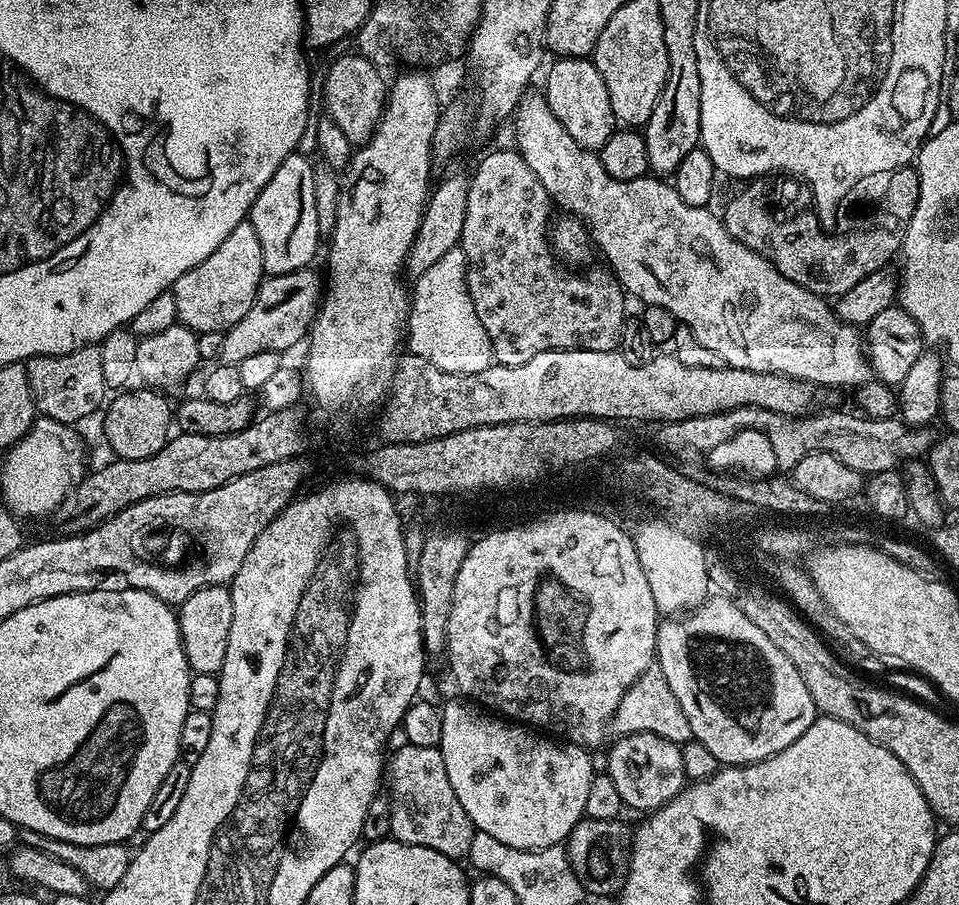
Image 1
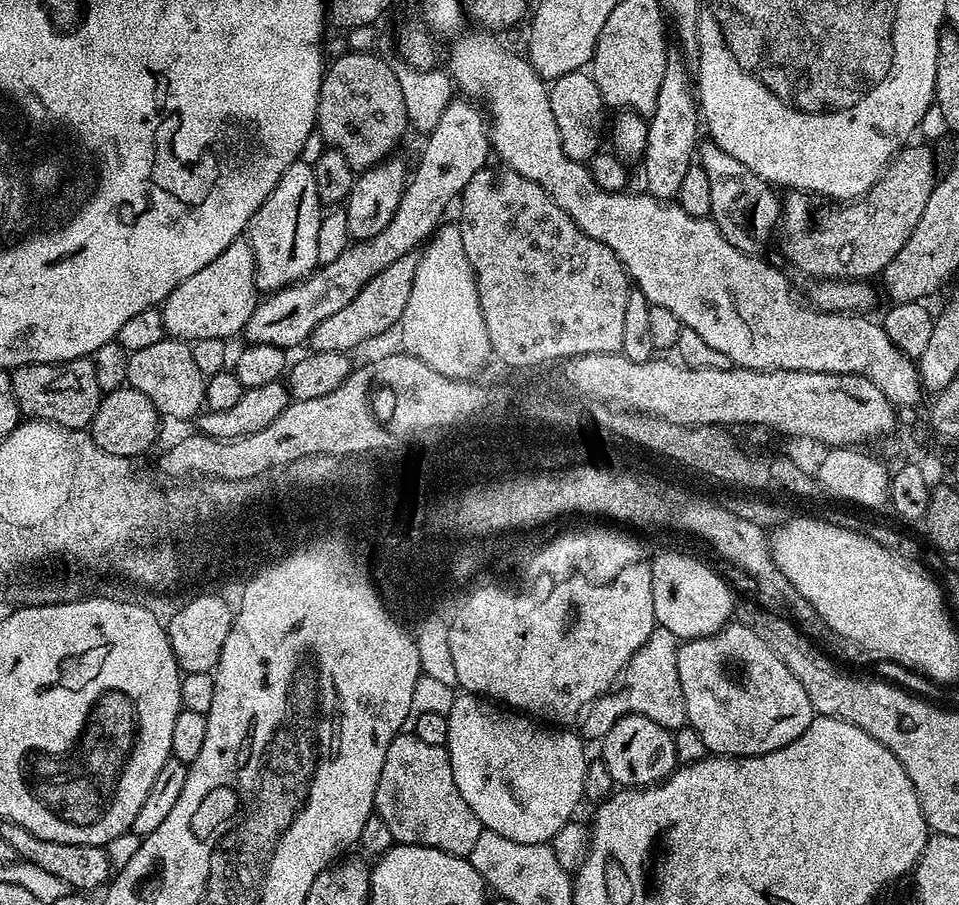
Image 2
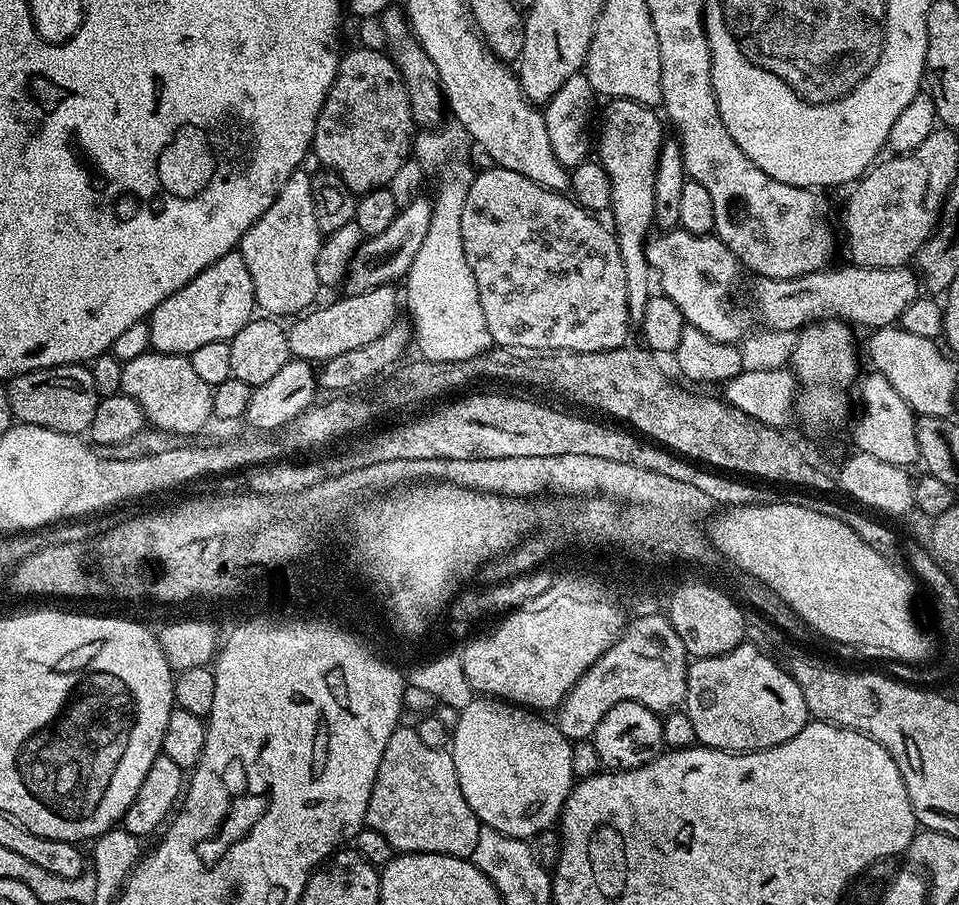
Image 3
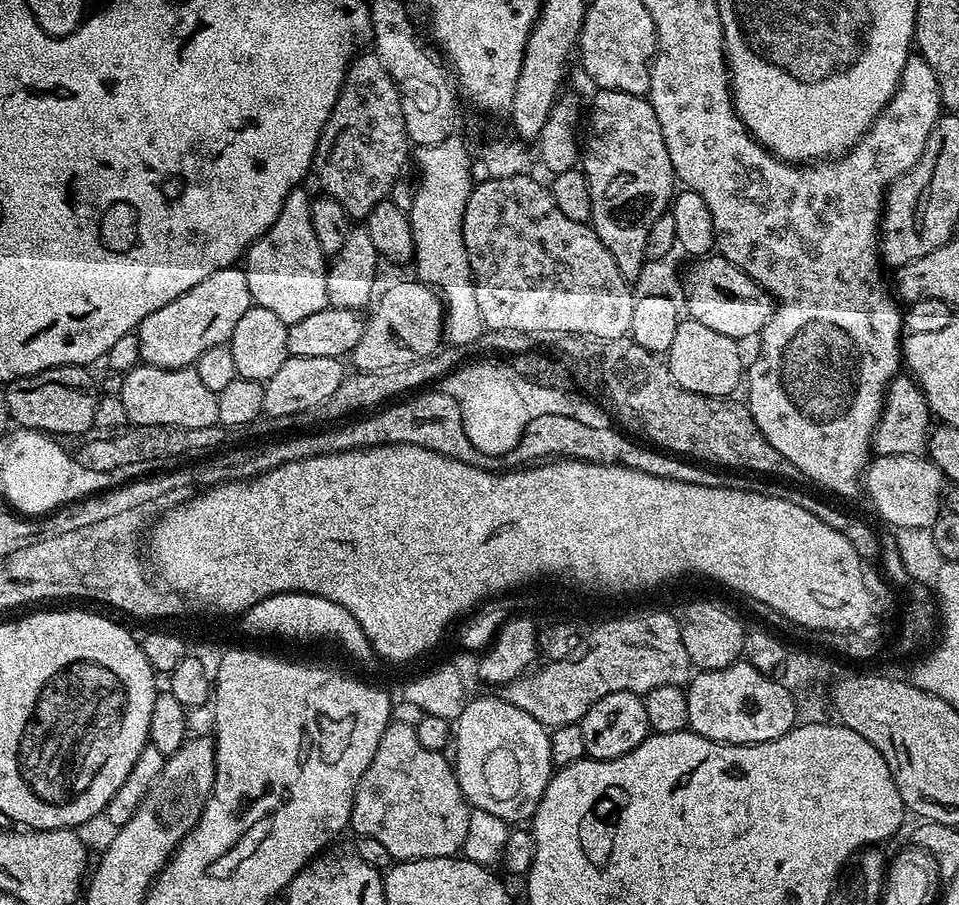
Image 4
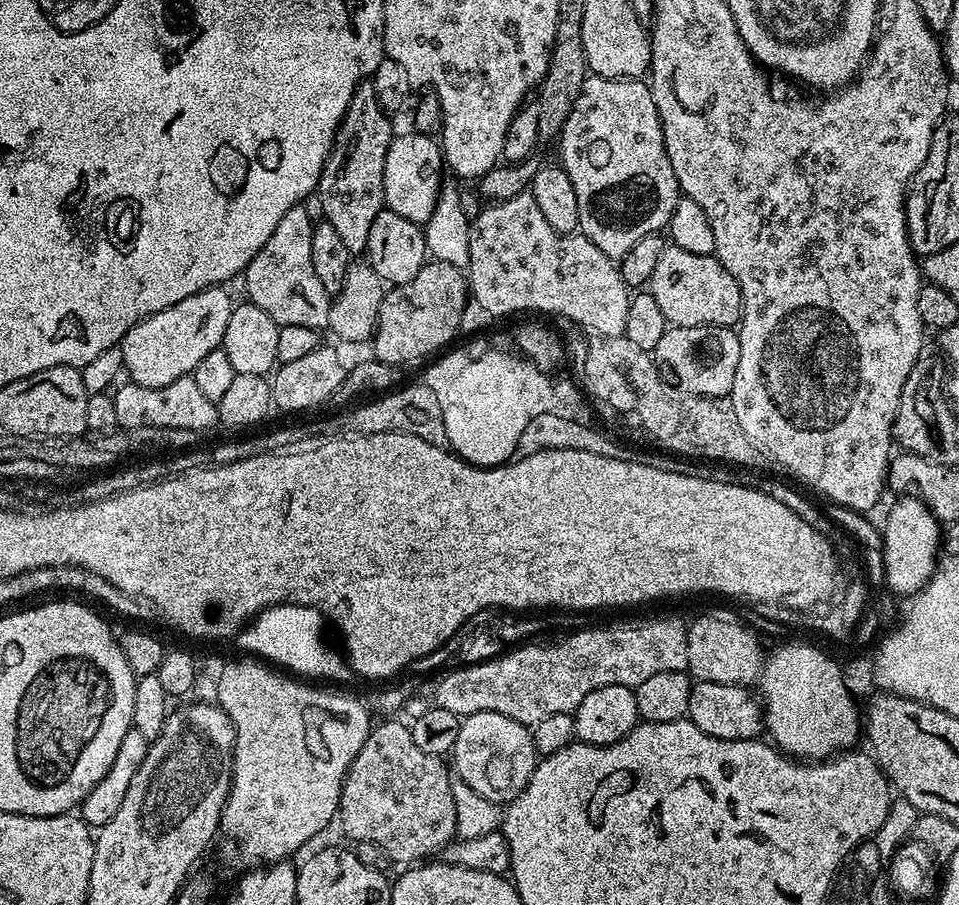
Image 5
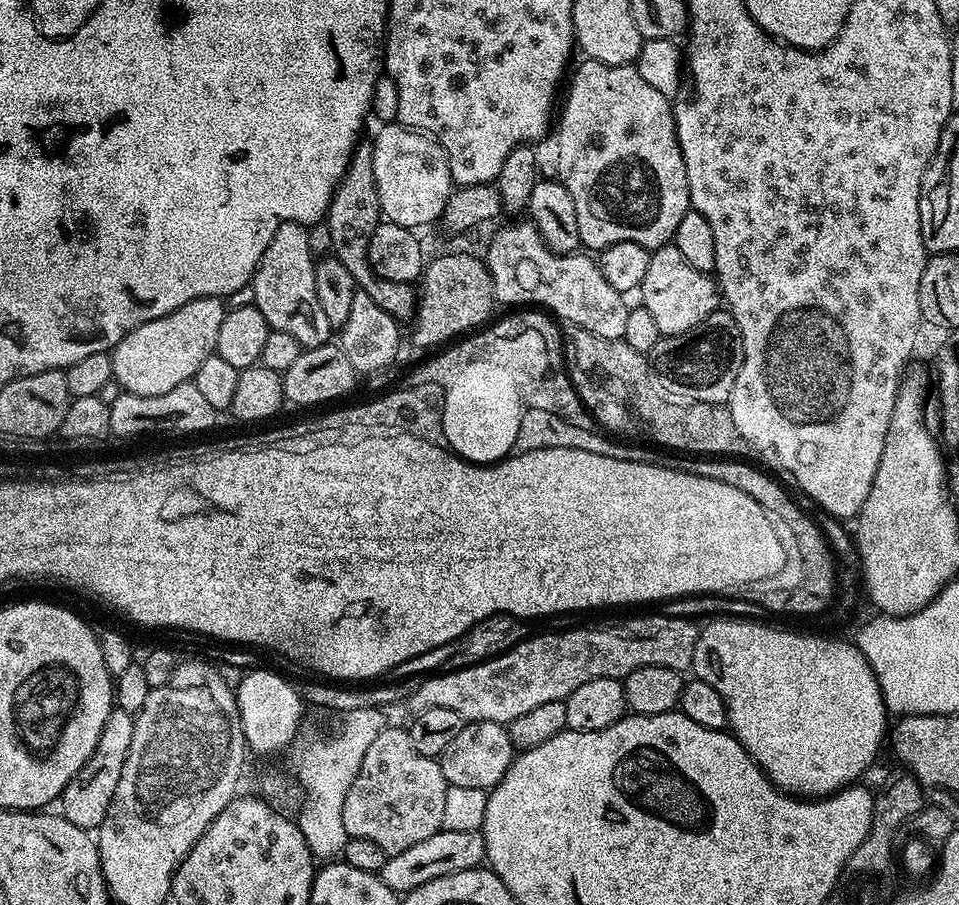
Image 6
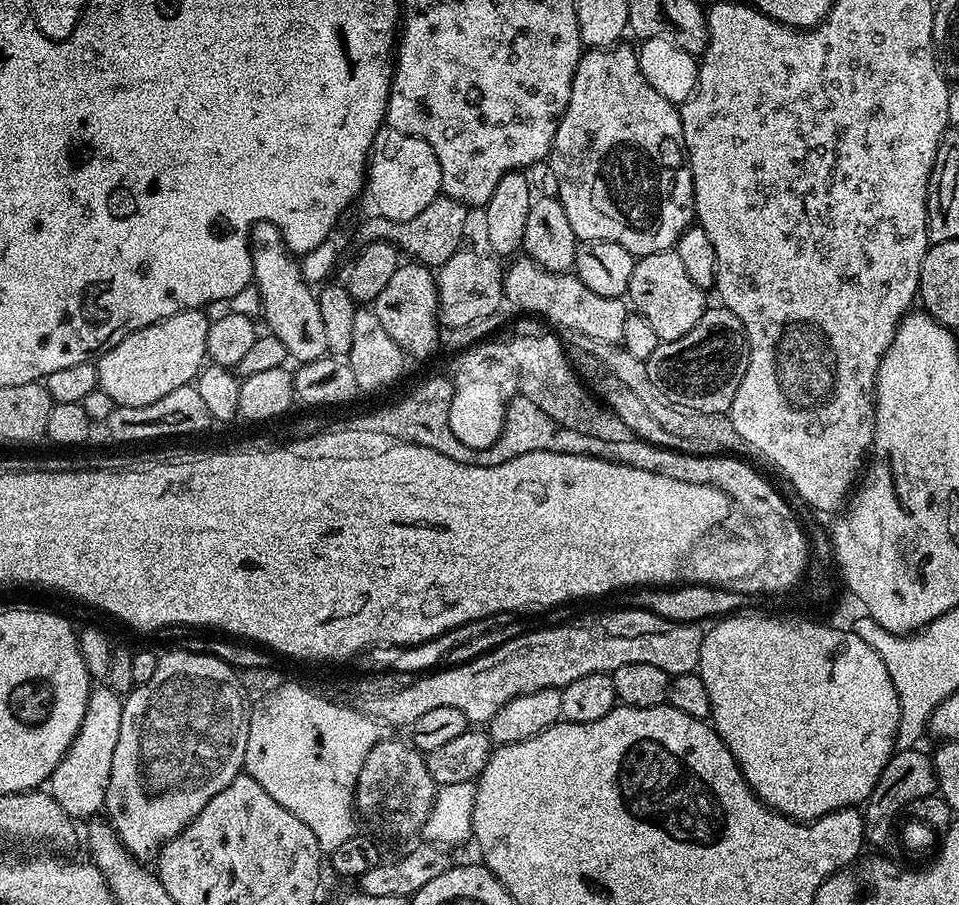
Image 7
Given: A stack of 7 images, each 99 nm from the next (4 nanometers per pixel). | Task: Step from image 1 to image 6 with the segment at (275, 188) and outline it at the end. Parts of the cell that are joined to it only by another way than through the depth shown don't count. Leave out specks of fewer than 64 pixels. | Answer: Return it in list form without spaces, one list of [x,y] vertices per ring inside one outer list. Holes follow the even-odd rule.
[[[289,220],[280,223],[278,230],[274,230],[274,238],[262,254],[250,285],[254,290],[252,303],[262,310],[262,318],[266,318],[269,329],[291,334],[304,350],[329,343],[334,336],[334,329],[326,320],[318,303],[317,291],[314,290],[317,261],[308,249],[308,232],[309,229],[302,224]]]

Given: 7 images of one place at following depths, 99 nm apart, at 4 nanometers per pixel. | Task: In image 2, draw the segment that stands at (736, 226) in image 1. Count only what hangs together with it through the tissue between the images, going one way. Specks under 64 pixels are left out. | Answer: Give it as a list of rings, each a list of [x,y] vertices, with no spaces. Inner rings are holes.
[[[913,143],[911,146],[905,146],[900,149],[897,156],[893,156],[892,161],[888,163],[883,174],[874,182],[874,186],[869,192],[865,192],[863,196],[851,201],[841,203],[839,206],[828,206],[832,208],[820,208],[817,212],[812,212],[812,208],[807,204],[805,197],[801,193],[792,190],[787,193],[786,199],[782,204],[782,232],[784,228],[784,237],[781,238],[780,244],[784,247],[784,256],[797,268],[800,272],[805,272],[806,275],[812,276],[813,281],[818,280],[862,280],[867,281],[868,276],[879,277],[886,266],[890,266],[890,262],[894,258],[894,254],[898,254],[898,250],[902,250],[902,246],[906,246],[906,238],[910,238],[910,234],[914,234],[914,230],[918,226],[918,218],[922,218],[922,210],[926,210],[926,201],[930,199],[930,194],[934,190],[938,179],[936,173],[936,160],[932,157],[932,152],[928,148],[923,148],[922,145]]]

